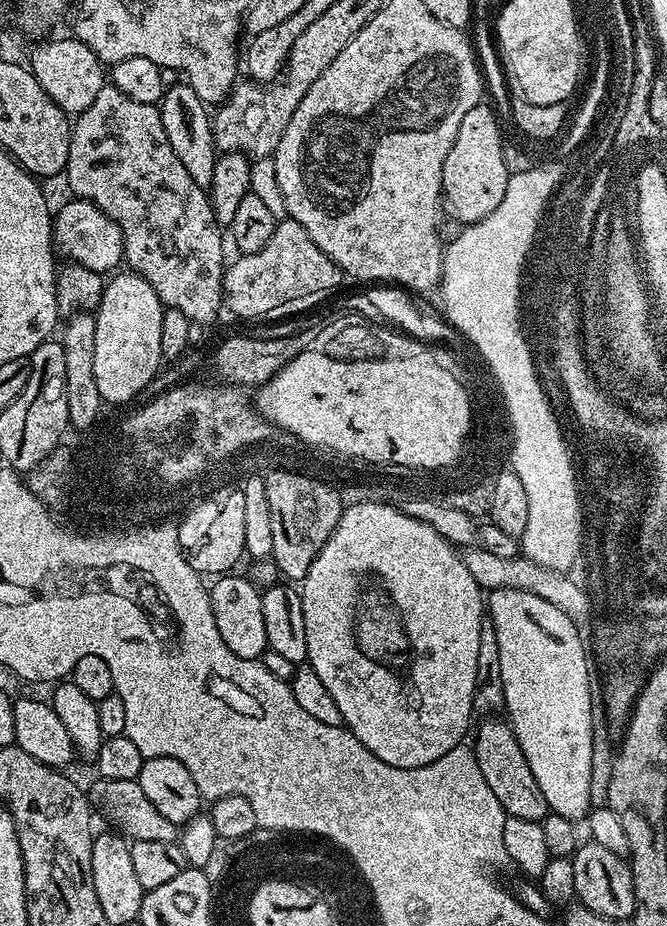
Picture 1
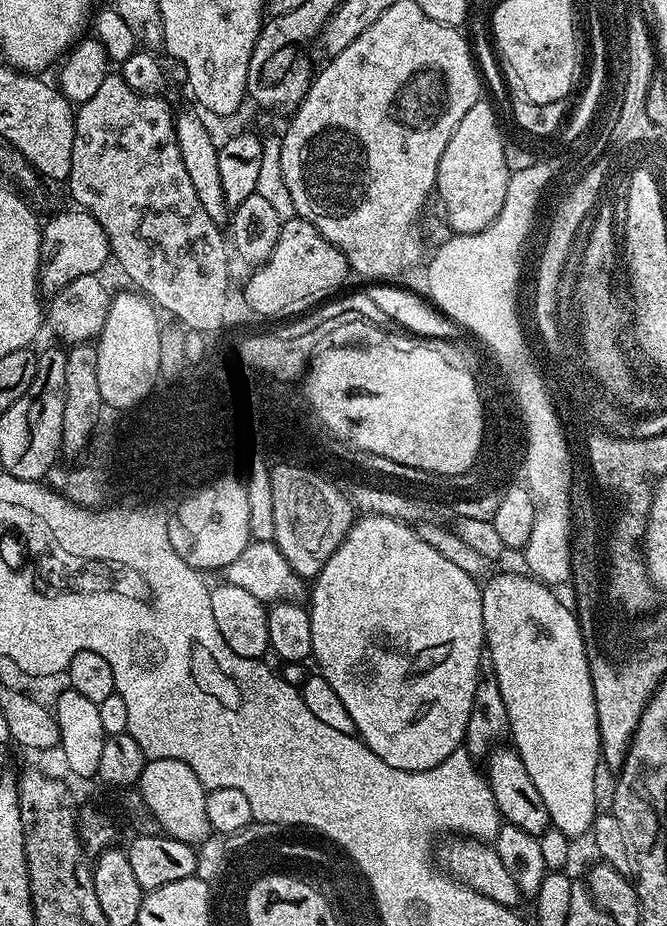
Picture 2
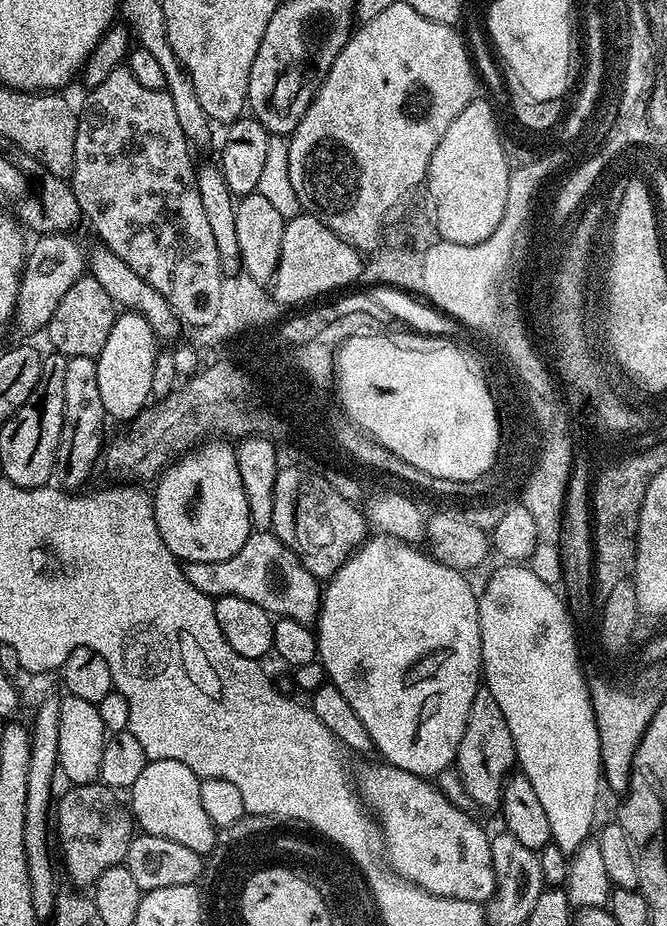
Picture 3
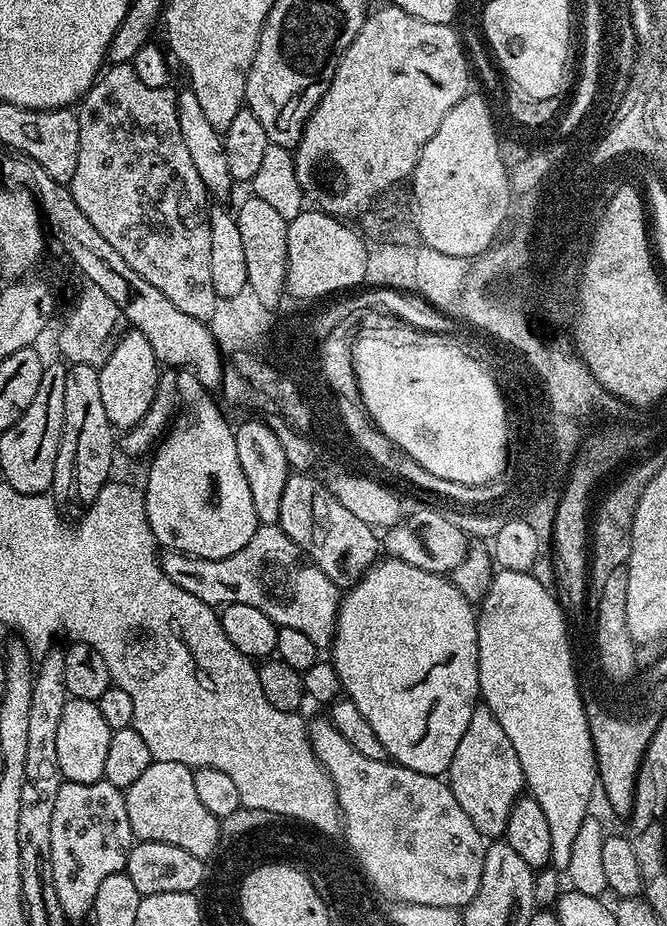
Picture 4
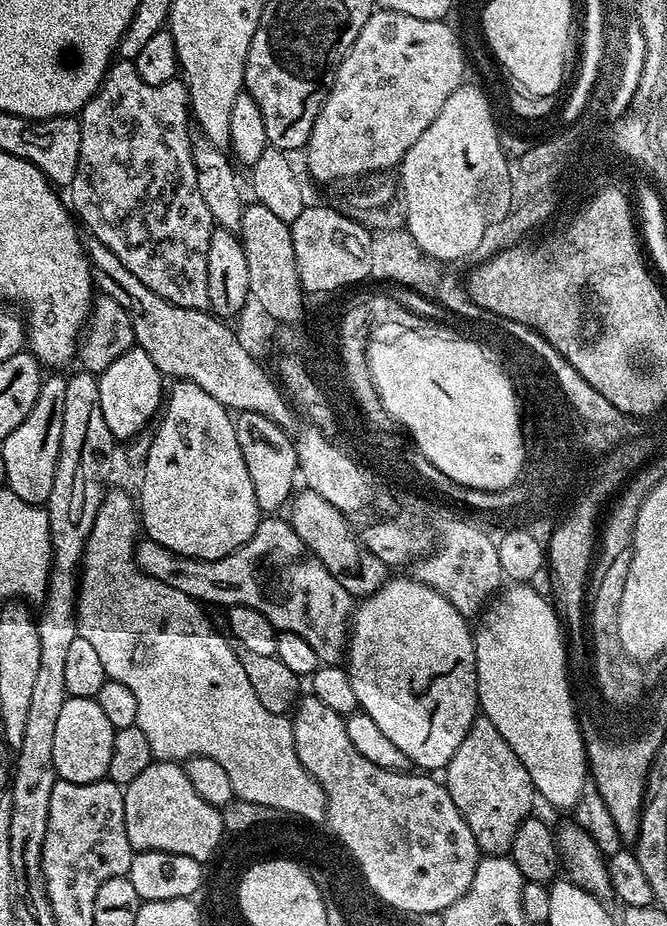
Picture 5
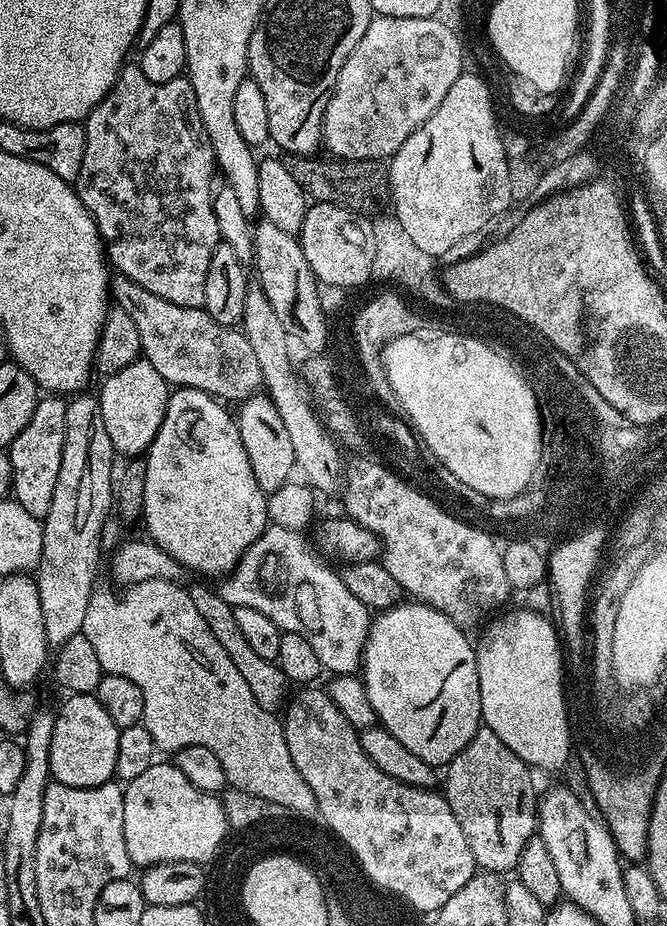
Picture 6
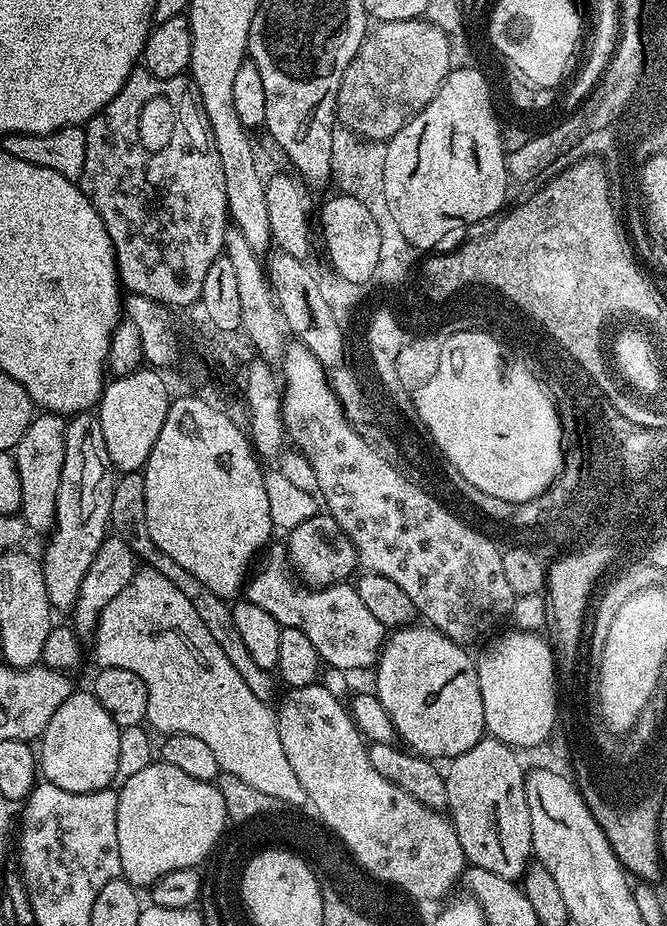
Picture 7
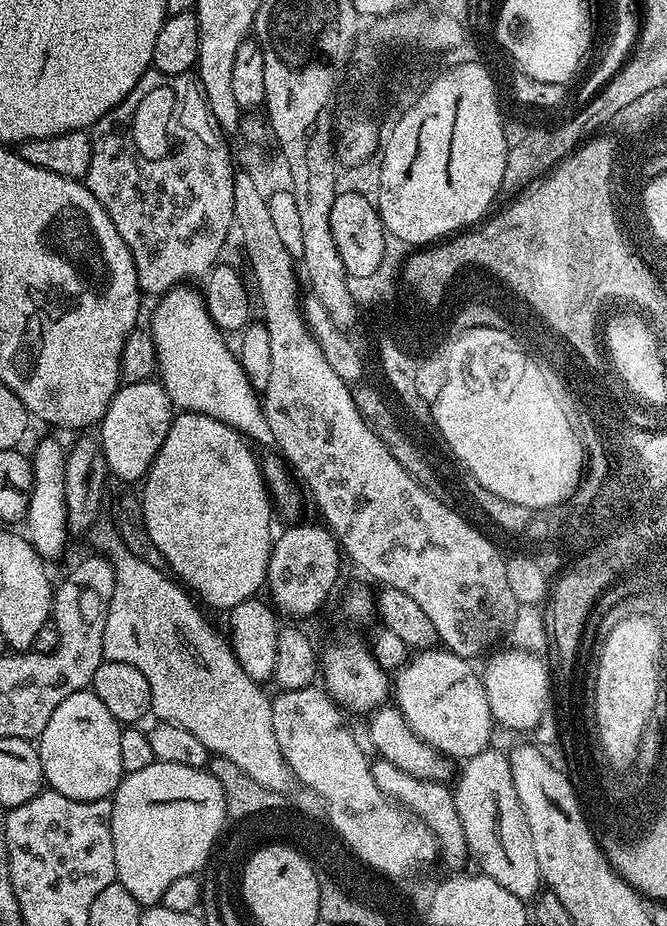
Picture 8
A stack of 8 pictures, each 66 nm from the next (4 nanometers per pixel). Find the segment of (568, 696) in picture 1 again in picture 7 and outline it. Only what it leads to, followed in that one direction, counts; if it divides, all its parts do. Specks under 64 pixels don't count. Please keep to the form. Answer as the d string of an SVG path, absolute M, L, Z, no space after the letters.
M511 630L497 640L487 641L488 649L476 660L478 686L482 690L484 727L495 739L501 740L513 750L536 748L548 740L548 735L558 724L557 670L553 646L543 635L534 632Z

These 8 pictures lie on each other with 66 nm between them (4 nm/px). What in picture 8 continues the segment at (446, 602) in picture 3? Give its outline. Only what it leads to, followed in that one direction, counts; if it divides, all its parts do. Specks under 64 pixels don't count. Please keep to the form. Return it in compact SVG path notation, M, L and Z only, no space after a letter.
M433 646L417 651L394 676L394 704L412 733L456 762L469 760L489 747L494 729L481 673L468 664L465 657Z

